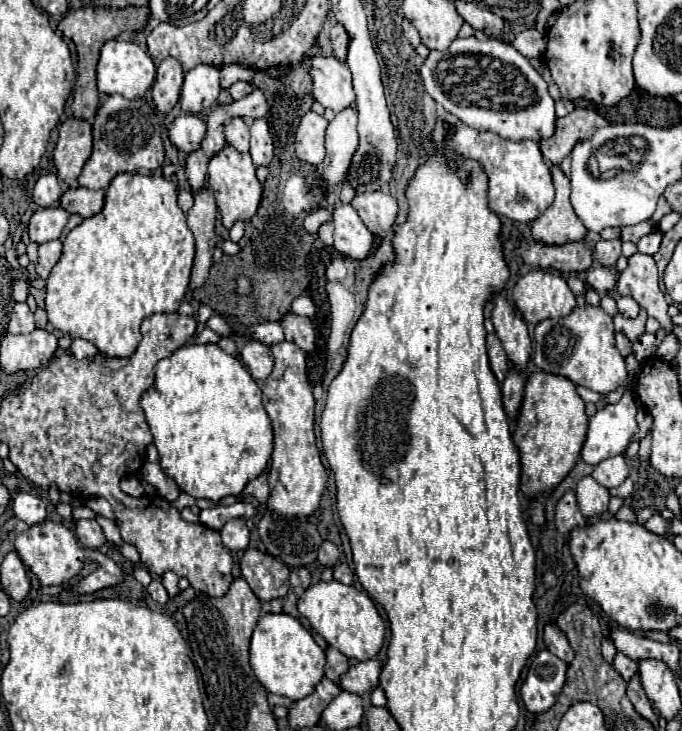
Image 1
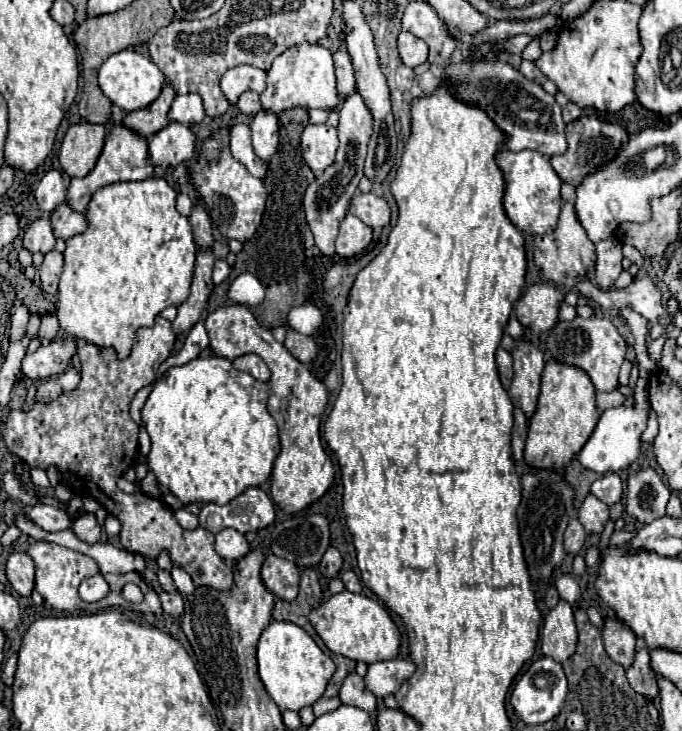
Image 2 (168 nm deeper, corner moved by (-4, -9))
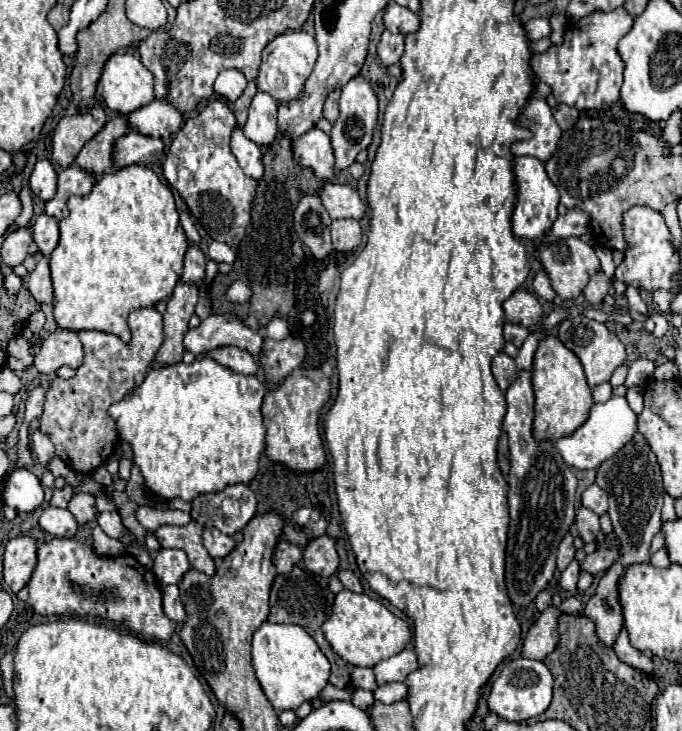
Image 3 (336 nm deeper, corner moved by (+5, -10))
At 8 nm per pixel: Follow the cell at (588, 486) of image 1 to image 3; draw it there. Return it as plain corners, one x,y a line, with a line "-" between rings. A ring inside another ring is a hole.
580,508
576,512
576,528
578,534
584,542
594,542
598,532
600,532
600,522
598,522
598,514
594,514
588,508

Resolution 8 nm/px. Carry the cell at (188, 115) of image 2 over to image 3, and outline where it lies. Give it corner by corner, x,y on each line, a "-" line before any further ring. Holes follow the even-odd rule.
154,100
152,104
146,104
130,112
126,116
126,122
130,124
130,130
136,130
152,138
162,138
164,142
168,142
170,136
180,130
182,114
168,102

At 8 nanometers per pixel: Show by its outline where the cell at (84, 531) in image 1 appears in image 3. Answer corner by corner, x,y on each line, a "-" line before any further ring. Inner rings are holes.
76,492
68,504
68,510
74,514
74,518
80,522
80,524
86,524
86,522
92,522
94,516
96,516
96,506
94,506
94,496
88,494
88,492

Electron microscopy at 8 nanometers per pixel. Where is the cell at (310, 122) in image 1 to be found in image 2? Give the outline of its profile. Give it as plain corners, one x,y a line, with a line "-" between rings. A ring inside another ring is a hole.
307,125
301,135
301,151
303,161
311,167
315,175
319,175
325,167
335,161
337,151
337,129
327,125

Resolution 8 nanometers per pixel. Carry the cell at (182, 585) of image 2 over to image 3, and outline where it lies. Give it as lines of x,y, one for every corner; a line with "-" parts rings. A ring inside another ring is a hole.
170,548
170,550
158,552
158,556
154,558
152,572
162,586
168,586
168,584
178,584
182,576
188,572
188,568
190,568
190,562
186,558
186,552
178,548

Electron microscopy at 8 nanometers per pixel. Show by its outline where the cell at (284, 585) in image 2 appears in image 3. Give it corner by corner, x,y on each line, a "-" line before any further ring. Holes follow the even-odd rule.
286,540
278,542
276,552
274,552
274,566
278,574
288,574
292,566
302,558
302,552
304,548
298,548
298,544
290,544

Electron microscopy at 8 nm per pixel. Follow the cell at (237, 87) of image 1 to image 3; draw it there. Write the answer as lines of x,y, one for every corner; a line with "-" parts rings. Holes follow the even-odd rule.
252,80
252,82
248,82
248,86
246,86
246,90
244,90
244,94
232,104
232,110
234,110
234,116
236,116
236,122
238,122
238,126
240,128
244,128
244,124
246,124
246,118
248,118
248,108
250,108
250,102
252,102
252,98
254,98
254,94
256,94
256,80

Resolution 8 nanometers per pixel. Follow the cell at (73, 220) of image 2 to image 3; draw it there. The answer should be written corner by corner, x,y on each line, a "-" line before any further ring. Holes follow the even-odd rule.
40,214
32,226
32,238
38,246
38,250
44,254
44,256
50,256
52,250
56,248
58,244
58,220
54,220
52,216
46,216
46,214

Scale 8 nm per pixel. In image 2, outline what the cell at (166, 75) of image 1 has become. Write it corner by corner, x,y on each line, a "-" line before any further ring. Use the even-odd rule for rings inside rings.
165,83
161,95
159,95
149,107
129,113
129,115
123,119
123,123
125,123
127,127
135,129
139,135
151,137
151,135
155,135
157,131
161,131
163,127
167,127
167,123
169,123
167,113
169,113
169,109
171,109
173,99
175,99
175,89
171,87
171,83

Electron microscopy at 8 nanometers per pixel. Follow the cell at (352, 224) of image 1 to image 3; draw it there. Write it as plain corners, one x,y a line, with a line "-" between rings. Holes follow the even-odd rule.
352,218
334,220
330,228
332,228
332,244
338,252
354,250
362,240
362,228
358,220
352,220

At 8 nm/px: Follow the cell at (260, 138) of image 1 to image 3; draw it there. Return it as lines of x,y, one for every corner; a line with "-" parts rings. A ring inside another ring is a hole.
258,90
250,104
250,116
244,126
246,138
256,144
272,144
276,138
276,110
278,102
268,94

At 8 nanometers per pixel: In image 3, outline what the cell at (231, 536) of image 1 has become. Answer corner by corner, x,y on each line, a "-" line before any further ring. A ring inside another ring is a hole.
204,528
204,548
208,550
208,554
212,558
226,558
232,548
236,546
236,542
232,540
232,536
226,536
222,532
218,532
216,528

